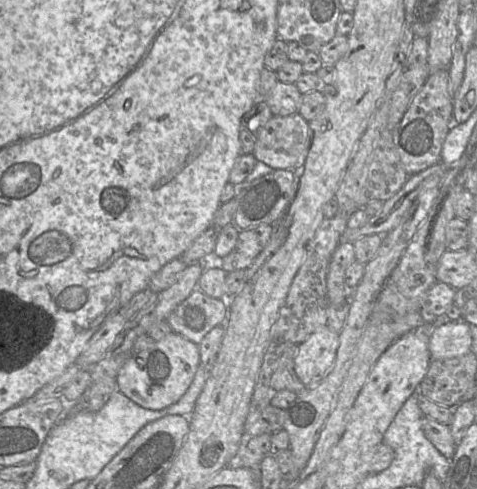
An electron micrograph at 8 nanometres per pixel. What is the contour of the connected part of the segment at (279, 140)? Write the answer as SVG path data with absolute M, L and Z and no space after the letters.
M299 113L273 116L254 137L252 155L274 170L301 166L311 146L309 122Z

